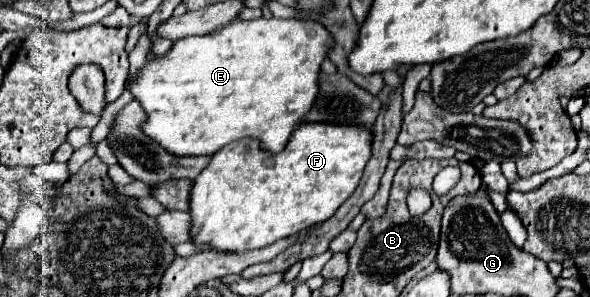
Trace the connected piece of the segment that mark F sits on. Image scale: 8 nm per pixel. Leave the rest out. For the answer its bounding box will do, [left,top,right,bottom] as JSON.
[190,122,374,252]

